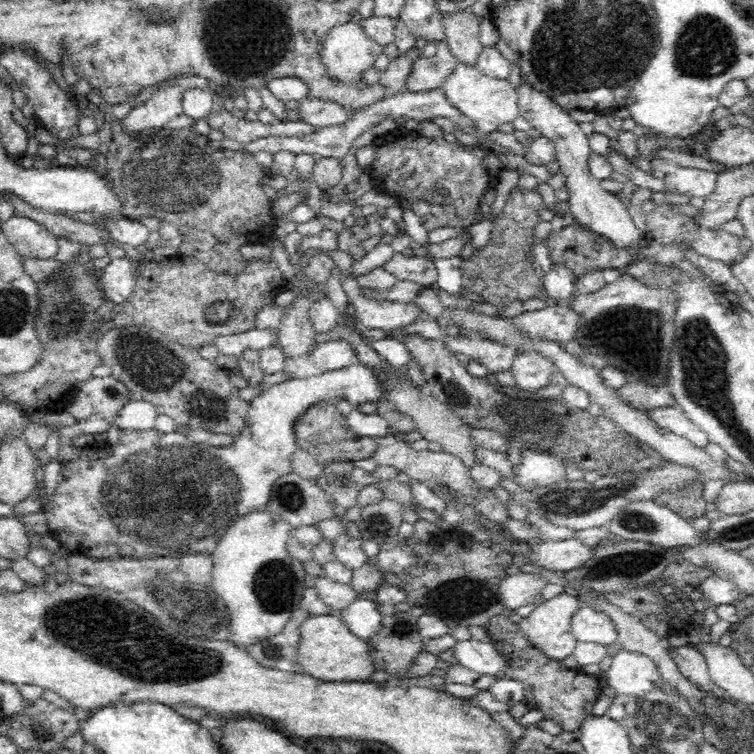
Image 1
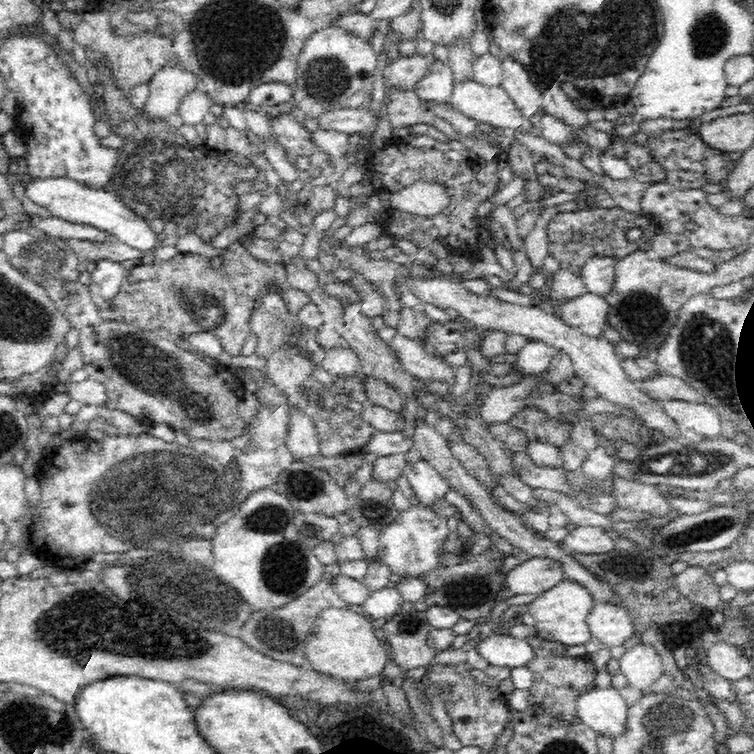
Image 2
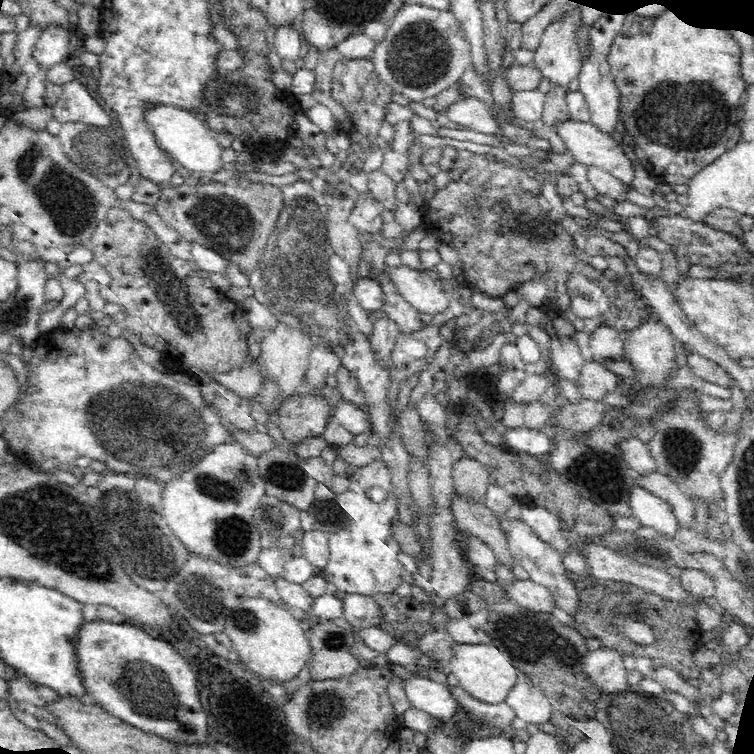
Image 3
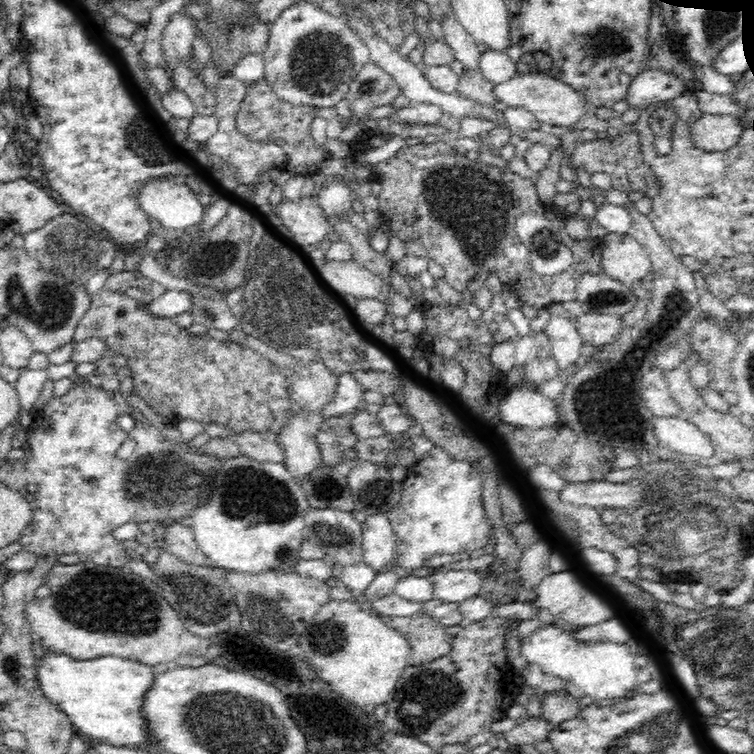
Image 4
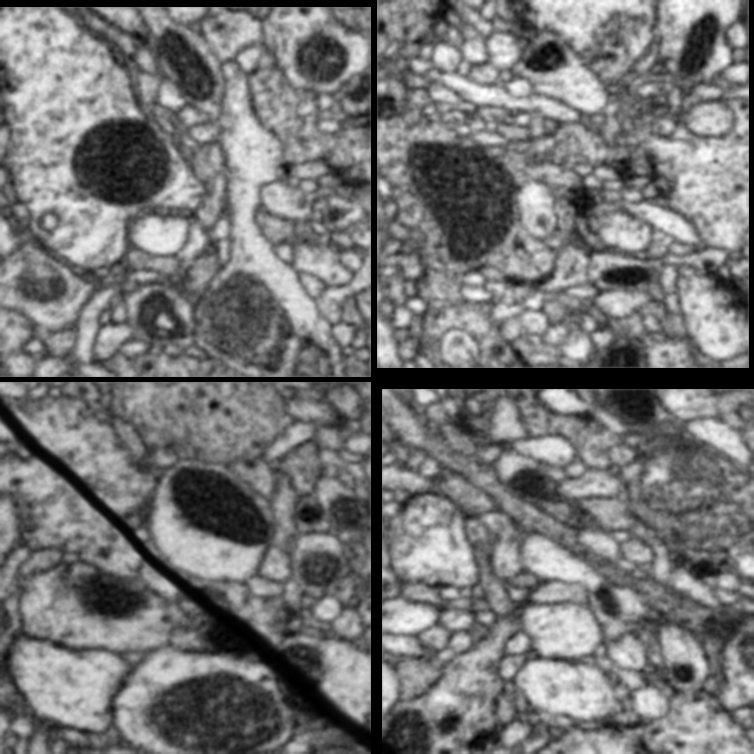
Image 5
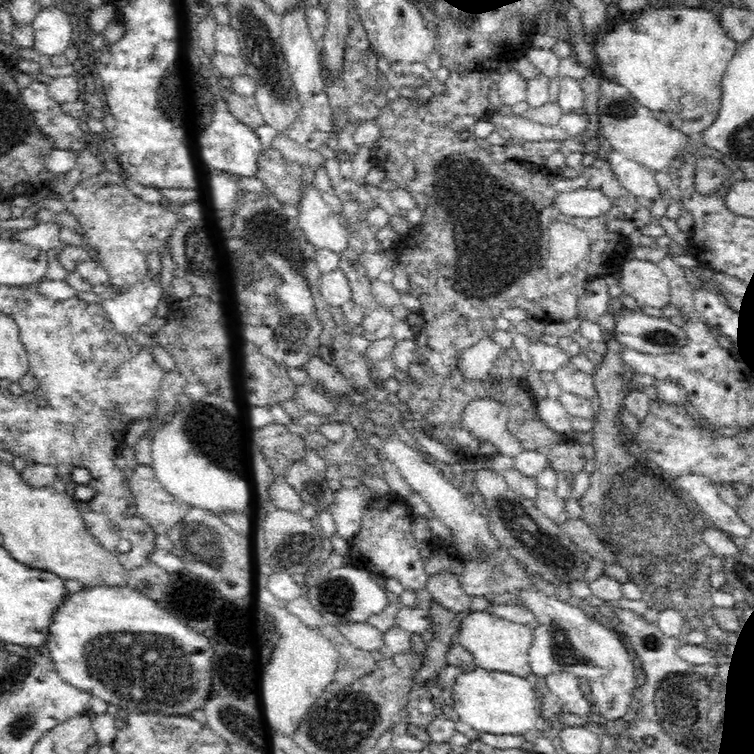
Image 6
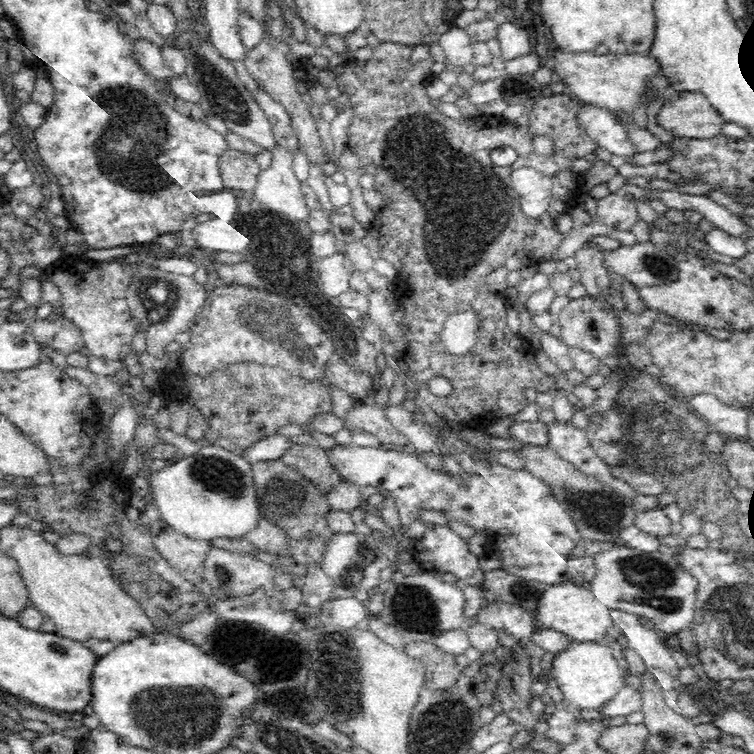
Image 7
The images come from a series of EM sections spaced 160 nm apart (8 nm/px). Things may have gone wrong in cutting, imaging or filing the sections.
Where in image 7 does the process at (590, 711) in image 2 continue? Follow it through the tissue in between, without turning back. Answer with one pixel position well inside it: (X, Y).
(588, 675)

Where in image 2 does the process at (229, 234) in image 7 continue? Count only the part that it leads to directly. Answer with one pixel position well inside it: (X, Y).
(95, 208)

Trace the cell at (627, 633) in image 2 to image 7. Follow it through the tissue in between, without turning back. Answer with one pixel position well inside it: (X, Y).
(649, 646)

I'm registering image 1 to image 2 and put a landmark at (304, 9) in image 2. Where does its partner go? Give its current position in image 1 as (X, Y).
(310, 0)

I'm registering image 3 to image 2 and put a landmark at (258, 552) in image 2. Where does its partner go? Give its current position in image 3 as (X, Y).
(210, 522)

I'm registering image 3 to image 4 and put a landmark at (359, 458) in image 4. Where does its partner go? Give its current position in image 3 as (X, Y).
(309, 447)

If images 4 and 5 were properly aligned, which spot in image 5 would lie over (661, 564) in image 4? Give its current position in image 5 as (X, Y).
(685, 559)

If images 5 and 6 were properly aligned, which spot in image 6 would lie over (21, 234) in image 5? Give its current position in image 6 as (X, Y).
(96, 149)

